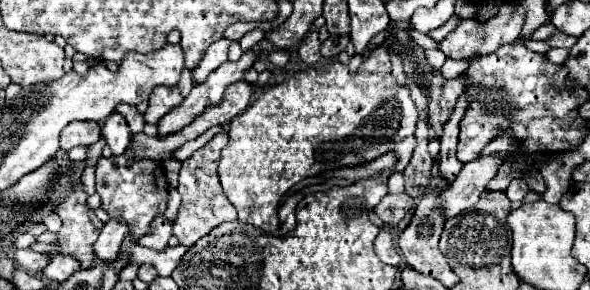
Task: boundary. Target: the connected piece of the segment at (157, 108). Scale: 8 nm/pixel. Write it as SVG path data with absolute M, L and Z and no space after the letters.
M157 86L151 96L149 96L149 108L145 112L145 122L147 124L157 124L169 110L173 110L177 104L181 104L183 96L179 94L179 88L167 88L167 86Z

